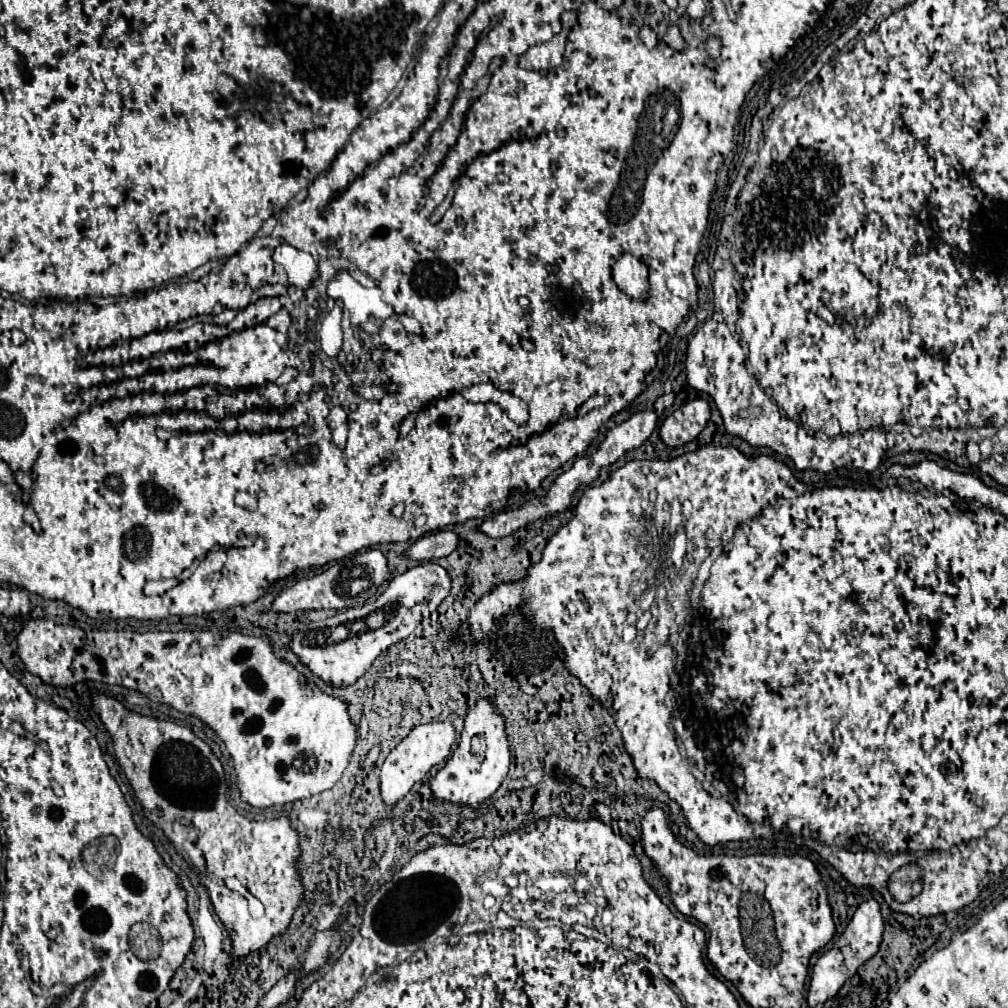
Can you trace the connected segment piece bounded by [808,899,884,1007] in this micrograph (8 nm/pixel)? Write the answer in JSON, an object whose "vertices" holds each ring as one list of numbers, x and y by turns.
{"vertices":[[874,899,864,901,864,903,856,909,852,921,848,923,848,927,846,927,846,931,840,935,840,939,838,939,828,951,824,951,824,953,818,957,816,965,812,967,812,983,810,983,810,991,808,991,808,1005,810,1005,810,1007,816,1007,818,1003,824,1003,826,999,834,997,834,995,840,991,840,987,842,987,850,977,854,977,856,971,858,971,870,957,874,957,874,955,878,953,878,947,880,947,880,943,882,943,882,931,884,931,884,921,882,921,882,917,880,917,880,907,878,907,878,903,876,903]]}

